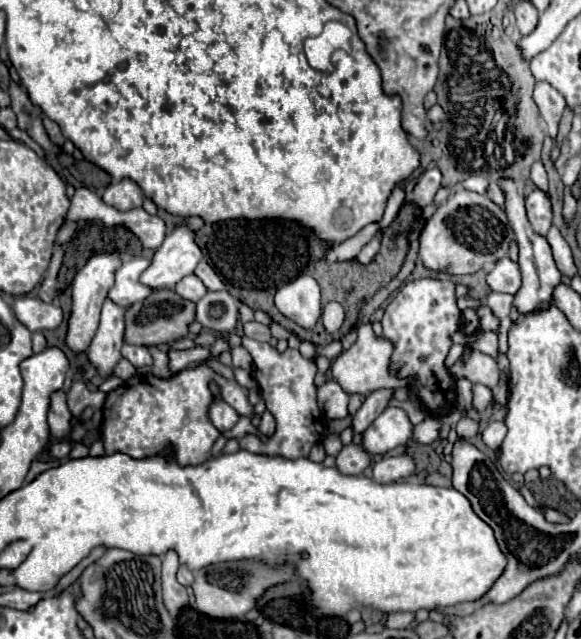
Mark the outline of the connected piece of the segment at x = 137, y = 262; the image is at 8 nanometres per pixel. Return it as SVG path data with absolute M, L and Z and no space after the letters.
M129 257L129 261L123 261L123 265L115 271L115 285L109 291L109 299L117 303L119 307L129 307L153 293L153 289L139 283L139 275L149 265L149 259L145 257Z

